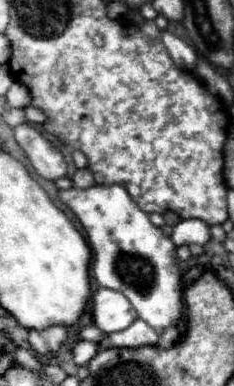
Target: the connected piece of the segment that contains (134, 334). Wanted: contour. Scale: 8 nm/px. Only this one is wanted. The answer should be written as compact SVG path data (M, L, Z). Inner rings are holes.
M137 319L133 325L129 325L123 331L107 335L103 341L99 341L99 349L107 347L145 347L145 345L155 345L157 343L157 333L145 321Z

